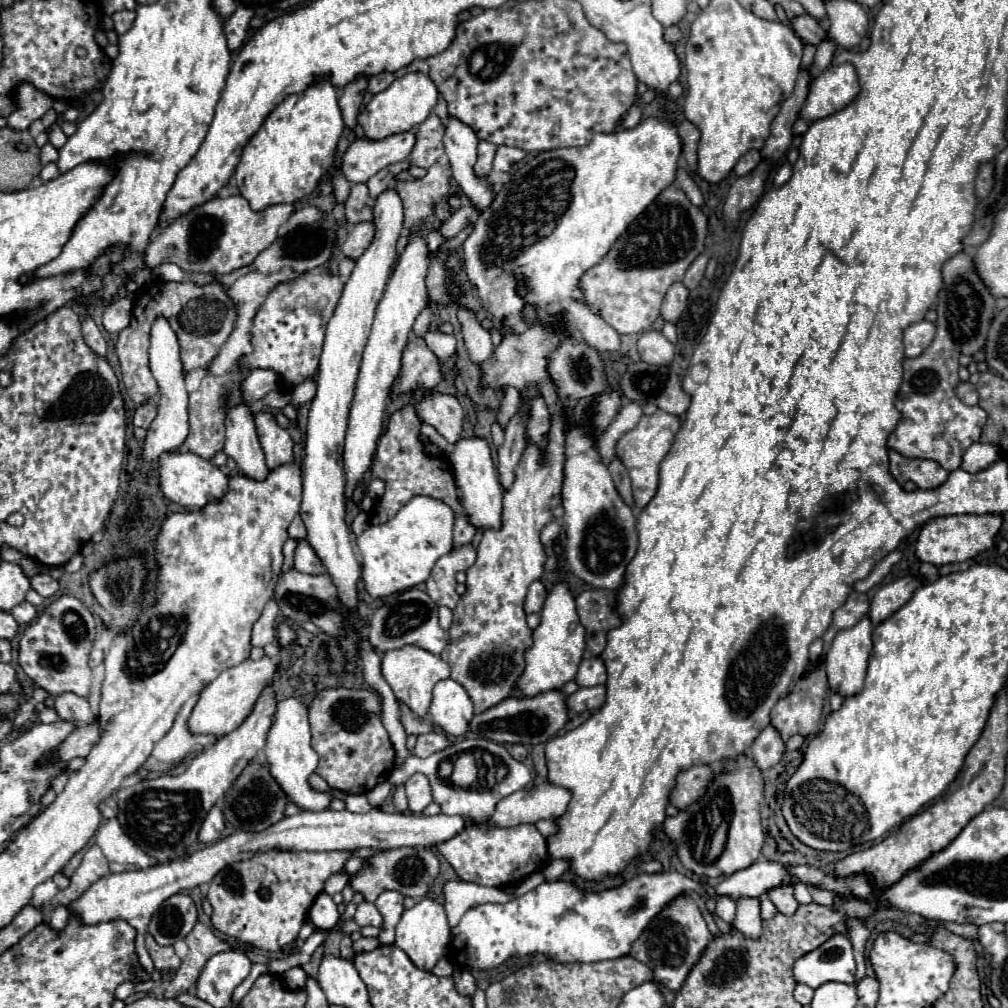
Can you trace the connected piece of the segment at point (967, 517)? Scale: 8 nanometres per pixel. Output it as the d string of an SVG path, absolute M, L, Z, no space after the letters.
M952 514L952 516L938 516L928 520L916 540L916 556L920 562L930 562L934 566L966 562L976 554L988 550L994 544L994 536L1002 526L1002 518L998 514Z

